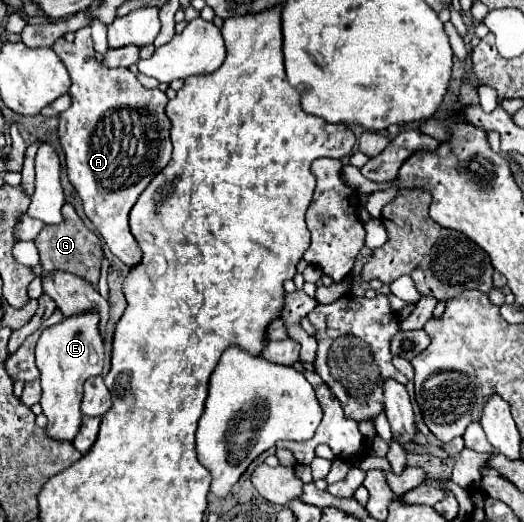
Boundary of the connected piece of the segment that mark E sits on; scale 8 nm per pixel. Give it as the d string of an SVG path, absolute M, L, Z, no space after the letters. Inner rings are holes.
M86 311L80 315L64 317L60 323L46 327L36 345L36 367L40 369L42 385L42 413L48 417L46 433L52 439L72 441L80 429L82 413L82 385L86 379L102 373L104 343L98 329L98 313Z

